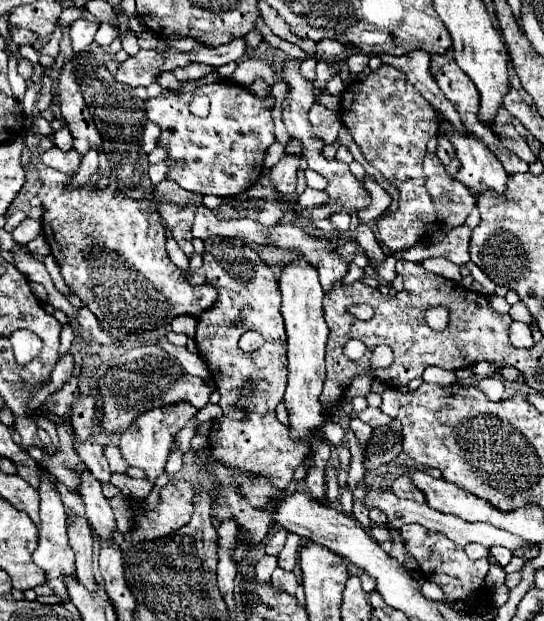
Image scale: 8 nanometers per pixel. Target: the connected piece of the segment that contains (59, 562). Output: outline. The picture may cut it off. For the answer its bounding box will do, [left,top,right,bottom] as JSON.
[33,478,77,602]

